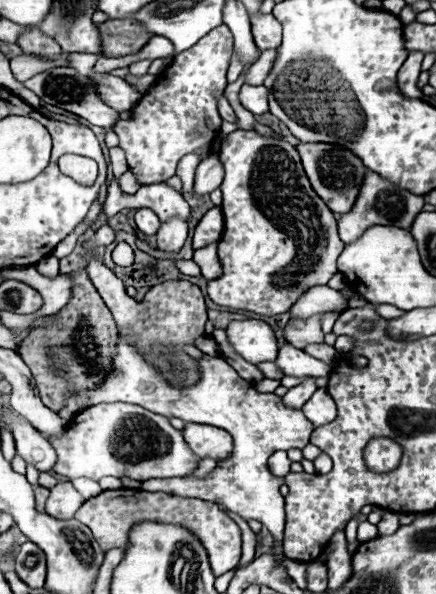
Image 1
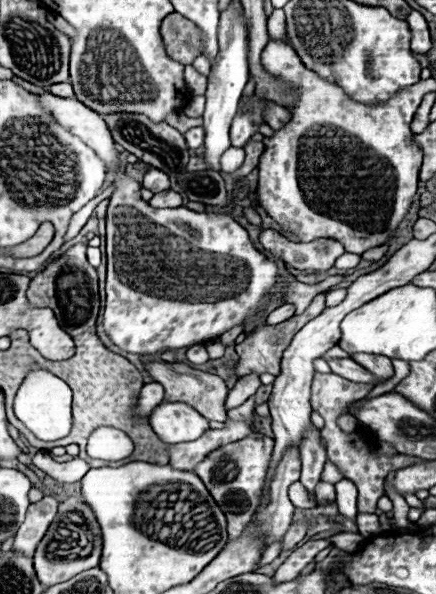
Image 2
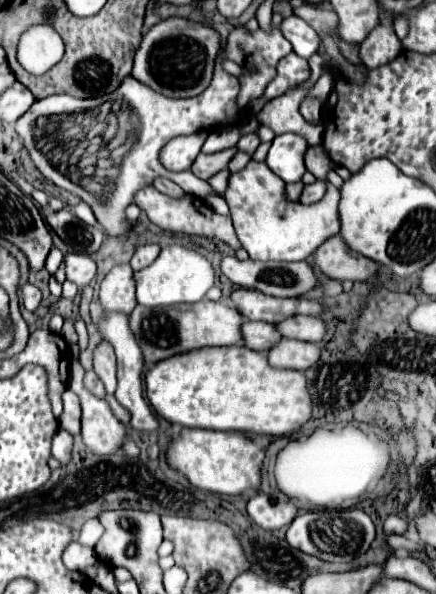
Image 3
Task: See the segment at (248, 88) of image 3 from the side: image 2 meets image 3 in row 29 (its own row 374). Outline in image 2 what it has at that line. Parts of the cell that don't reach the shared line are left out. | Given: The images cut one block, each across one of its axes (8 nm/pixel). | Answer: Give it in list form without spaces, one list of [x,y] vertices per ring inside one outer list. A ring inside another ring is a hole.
[[[318,294],[312,300],[312,304],[308,306],[308,310],[304,314],[294,316],[294,318],[290,318],[290,320],[286,320],[282,324],[276,324],[276,326],[258,326],[258,330],[254,330],[252,334],[248,334],[242,344],[236,344],[236,354],[240,356],[240,362],[238,362],[238,366],[232,368],[232,372],[236,376],[246,376],[246,374],[250,374],[254,370],[256,374],[274,374],[274,376],[278,376],[280,374],[280,358],[282,358],[282,352],[288,348],[288,344],[294,338],[294,334],[306,322],[310,322],[310,318],[316,318],[318,314],[322,314],[324,308],[326,308],[324,294]]]

